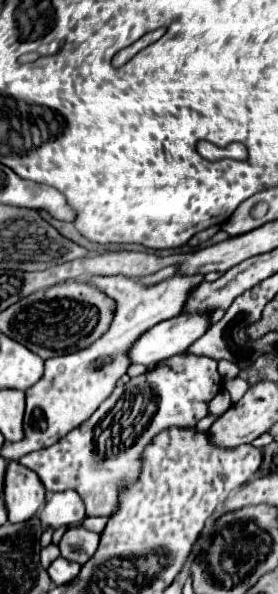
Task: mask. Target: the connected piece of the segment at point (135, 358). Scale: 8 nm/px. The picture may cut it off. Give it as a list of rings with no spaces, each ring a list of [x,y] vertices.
[[[179,314],[177,318],[159,322],[143,336],[139,336],[127,350],[127,358],[131,364],[155,366],[165,358],[183,354],[183,350],[187,350],[191,342],[203,336],[207,328],[209,314]]]

